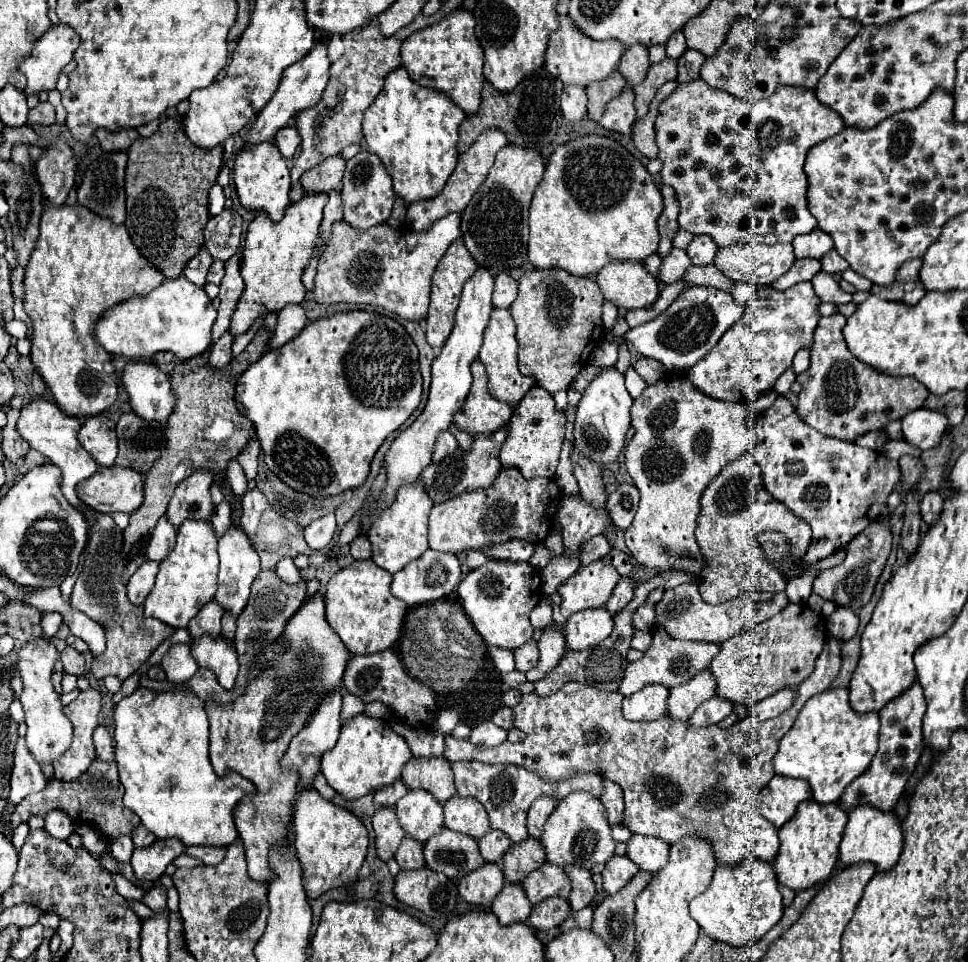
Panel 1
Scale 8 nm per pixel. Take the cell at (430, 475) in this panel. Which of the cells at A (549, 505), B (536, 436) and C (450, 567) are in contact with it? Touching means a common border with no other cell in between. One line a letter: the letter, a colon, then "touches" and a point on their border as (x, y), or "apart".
A: touches (470, 490)
B: touches (501, 447)
C: apart

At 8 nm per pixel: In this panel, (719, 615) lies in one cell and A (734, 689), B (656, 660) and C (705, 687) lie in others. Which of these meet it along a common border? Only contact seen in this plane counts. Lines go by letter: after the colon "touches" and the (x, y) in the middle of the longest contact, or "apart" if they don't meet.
A: touches (772, 616)
B: touches (685, 639)
C: apart

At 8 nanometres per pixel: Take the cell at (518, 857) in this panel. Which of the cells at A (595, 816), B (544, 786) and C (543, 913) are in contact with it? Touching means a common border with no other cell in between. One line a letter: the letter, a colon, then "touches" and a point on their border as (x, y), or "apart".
A: touches (544, 848)
B: touches (520, 841)
C: apart

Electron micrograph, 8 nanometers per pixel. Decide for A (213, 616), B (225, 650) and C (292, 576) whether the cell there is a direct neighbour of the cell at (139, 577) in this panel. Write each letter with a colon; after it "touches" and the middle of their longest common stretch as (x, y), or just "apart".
A: apart
B: apart
C: apart

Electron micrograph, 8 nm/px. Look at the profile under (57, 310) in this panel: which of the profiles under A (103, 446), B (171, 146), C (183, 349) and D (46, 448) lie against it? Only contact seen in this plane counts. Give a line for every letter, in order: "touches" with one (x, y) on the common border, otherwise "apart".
A: touches (94, 415)
B: touches (142, 253)
C: touches (111, 306)
D: touches (64, 413)

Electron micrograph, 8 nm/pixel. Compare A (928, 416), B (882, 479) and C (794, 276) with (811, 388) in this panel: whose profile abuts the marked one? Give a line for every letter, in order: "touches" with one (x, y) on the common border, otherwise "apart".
A: touches (910, 411)
B: touches (819, 430)
C: apart

